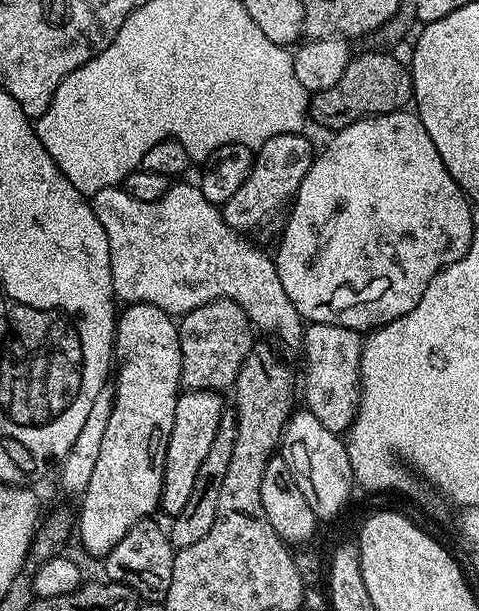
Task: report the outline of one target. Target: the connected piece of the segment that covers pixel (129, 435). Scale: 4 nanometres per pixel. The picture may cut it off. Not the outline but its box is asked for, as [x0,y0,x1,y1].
[77,302,181,556]

